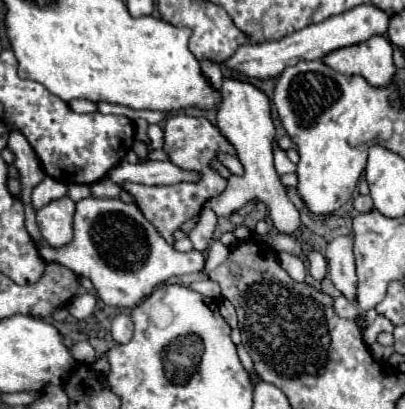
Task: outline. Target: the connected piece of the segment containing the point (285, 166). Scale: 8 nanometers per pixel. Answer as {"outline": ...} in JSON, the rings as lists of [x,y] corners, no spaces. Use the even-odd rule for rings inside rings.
{"outline":[[[275,146],[273,156],[275,156],[275,170],[277,170],[279,174],[289,174],[289,172],[295,172],[295,164],[287,158],[285,150],[281,150],[279,146]]]}

